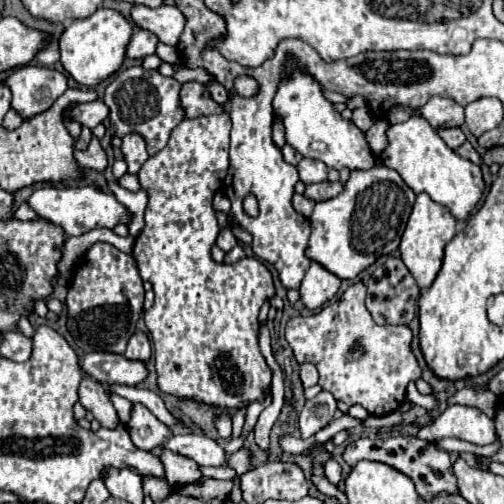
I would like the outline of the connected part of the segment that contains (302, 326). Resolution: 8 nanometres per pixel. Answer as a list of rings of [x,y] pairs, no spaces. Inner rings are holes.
[[[361,281],[347,287],[341,299],[327,303],[319,313],[297,315],[285,327],[285,337],[299,363],[315,363],[319,369],[319,385],[333,393],[337,401],[347,405],[363,405],[369,415],[387,415],[399,409],[405,401],[405,391],[411,381],[421,377],[421,367],[411,351],[413,333],[407,325],[377,325],[365,307],[365,285]]]

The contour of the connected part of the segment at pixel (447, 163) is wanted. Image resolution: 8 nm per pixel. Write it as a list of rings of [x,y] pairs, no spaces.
[[[413,115],[405,123],[389,125],[387,141],[389,145],[379,155],[383,165],[395,169],[415,193],[425,191],[435,203],[447,205],[455,219],[465,221],[469,217],[485,189],[479,165],[469,163],[469,159],[461,159],[453,149],[449,149],[437,131],[429,127],[427,119],[421,119],[421,115]]]

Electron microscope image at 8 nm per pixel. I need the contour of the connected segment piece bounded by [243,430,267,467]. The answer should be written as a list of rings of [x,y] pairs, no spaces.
[[[253,430],[249,432],[248,437],[246,438],[246,443],[243,444],[243,447],[247,447],[247,449],[253,453],[251,467],[257,467],[267,461],[266,453],[255,443]]]

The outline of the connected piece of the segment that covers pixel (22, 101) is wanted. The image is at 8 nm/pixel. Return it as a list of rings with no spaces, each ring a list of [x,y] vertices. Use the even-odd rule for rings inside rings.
[[[39,65],[17,67],[3,83],[11,89],[13,95],[11,109],[21,117],[47,111],[67,89],[67,79],[59,71]]]

